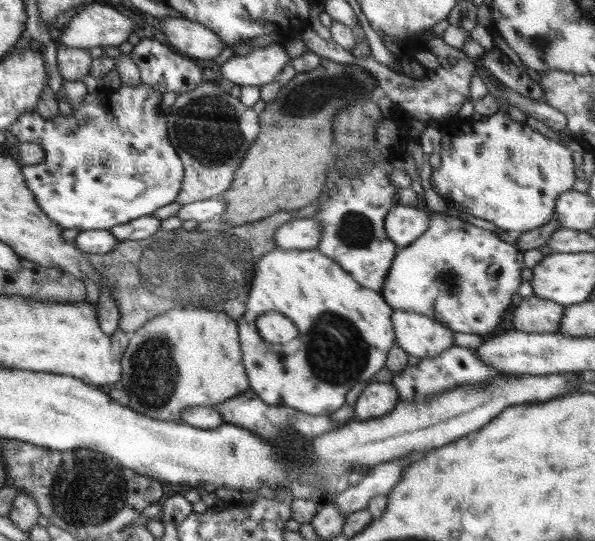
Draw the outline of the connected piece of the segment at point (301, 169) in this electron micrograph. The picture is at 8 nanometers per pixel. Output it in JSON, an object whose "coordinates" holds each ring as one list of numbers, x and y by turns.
{"coordinates":[[322,57,320,58,319,67,316,67,311,71,296,73,291,81,288,81,286,84,281,86,277,97,271,101,268,101,266,103,265,109,263,109,263,111,258,114,258,122,260,125,258,136,255,138,255,141,248,147,247,153,241,160,239,167,235,170,235,177,233,177,233,181,231,181,231,185,229,185,228,188,220,195,220,197,226,201,227,207,222,214,217,216,219,221,224,221,225,223,238,223,239,225,243,225,244,223,253,223,255,220,265,219,267,216,273,215,277,212,299,210,302,207,307,207,307,202,315,201,315,199,317,199,321,193,321,188,319,185,321,180,326,177,329,169,333,168,335,165,335,143,332,131,334,115,338,114,339,110,342,110,351,102,354,102,359,98,366,98,367,96,371,96,374,92,379,94,376,79,372,77,371,73,357,65,356,58,352,62,339,63,331,61,326,57]]}

